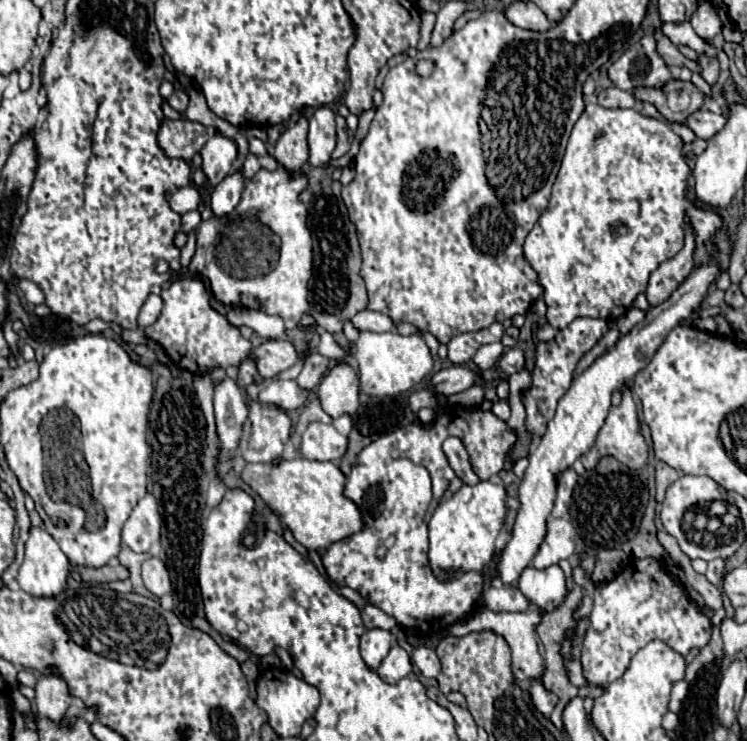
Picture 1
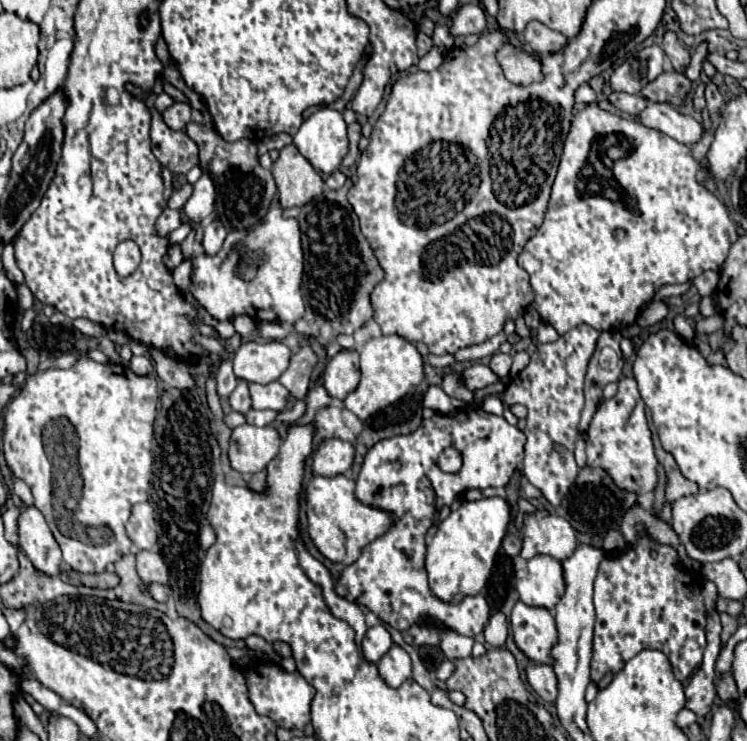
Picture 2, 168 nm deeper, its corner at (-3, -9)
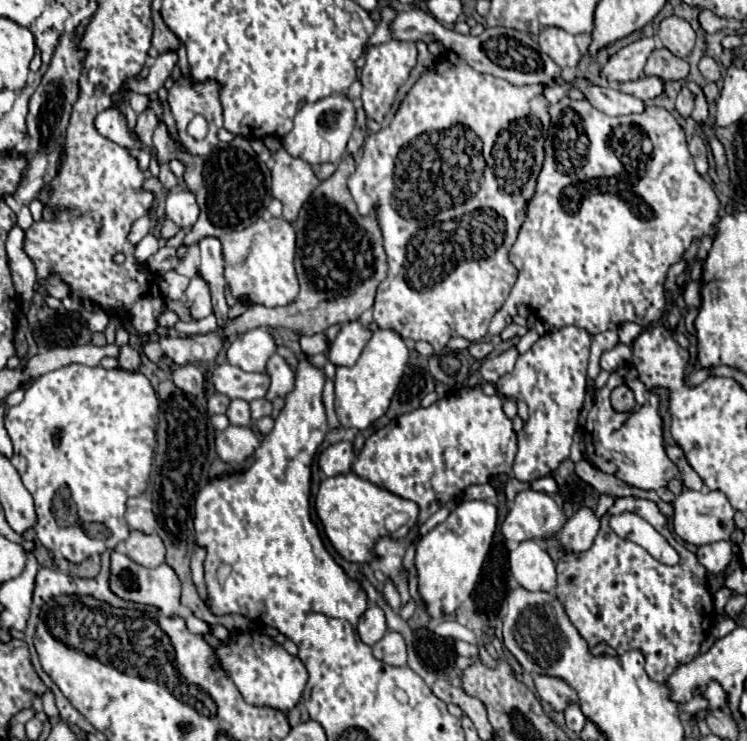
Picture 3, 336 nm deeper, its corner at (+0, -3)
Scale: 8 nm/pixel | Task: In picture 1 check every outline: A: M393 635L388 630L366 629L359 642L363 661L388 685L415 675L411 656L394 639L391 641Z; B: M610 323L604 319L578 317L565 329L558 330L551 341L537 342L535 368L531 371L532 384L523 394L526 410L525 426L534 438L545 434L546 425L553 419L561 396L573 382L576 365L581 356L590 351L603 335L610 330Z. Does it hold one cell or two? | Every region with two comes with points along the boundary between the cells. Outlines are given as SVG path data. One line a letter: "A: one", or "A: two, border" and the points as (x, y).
A: two, border (393, 642), (385, 656), (376, 670)
B: one

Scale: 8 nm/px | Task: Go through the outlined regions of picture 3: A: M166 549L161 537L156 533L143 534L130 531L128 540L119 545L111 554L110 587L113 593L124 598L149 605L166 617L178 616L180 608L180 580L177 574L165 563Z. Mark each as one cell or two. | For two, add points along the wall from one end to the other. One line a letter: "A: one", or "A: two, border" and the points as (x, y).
A: two, border (118, 548), (135, 562), (145, 567), (155, 567), (164, 563)

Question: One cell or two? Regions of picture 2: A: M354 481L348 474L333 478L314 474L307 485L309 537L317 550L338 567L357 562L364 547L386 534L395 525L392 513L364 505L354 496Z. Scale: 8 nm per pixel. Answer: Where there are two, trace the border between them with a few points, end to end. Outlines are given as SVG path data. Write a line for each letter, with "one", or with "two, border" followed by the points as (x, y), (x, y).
A: one

